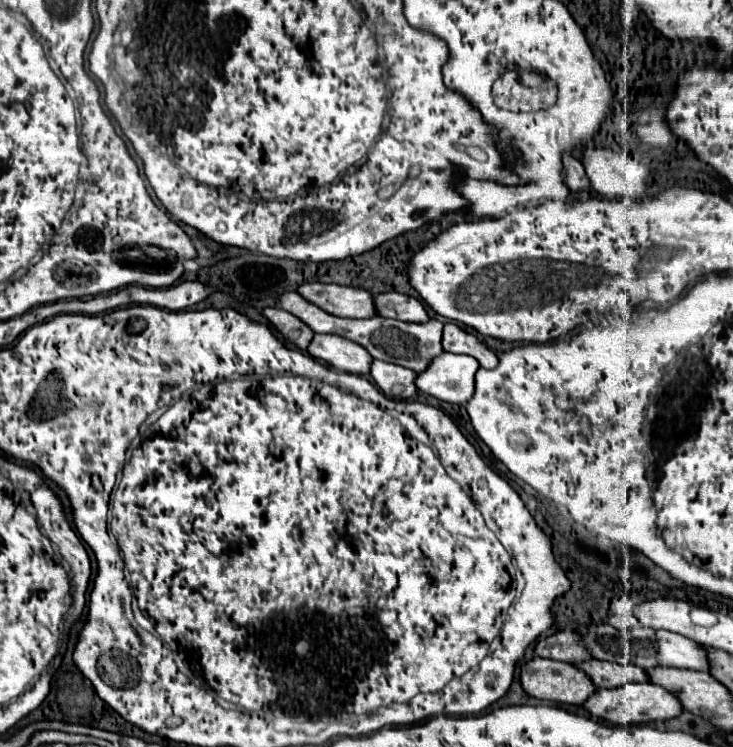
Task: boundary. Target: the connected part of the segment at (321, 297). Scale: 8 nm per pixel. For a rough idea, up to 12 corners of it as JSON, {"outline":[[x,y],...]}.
{"outline":[[304,283],[300,297],[336,317],[374,317],[364,289]]}

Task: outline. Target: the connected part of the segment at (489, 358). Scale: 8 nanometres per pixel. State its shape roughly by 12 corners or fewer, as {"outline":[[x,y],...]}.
{"outline":[[456,323],[444,325],[442,349],[494,369],[496,353]]}

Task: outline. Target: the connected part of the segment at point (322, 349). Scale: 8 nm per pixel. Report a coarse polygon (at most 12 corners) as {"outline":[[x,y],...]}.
{"outline":[[316,333],[306,353],[336,371],[366,375],[364,347]]}

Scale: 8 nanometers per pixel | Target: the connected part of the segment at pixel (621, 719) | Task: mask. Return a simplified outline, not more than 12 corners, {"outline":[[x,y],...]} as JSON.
{"outline":[[652,683],[596,689],[582,705],[614,725],[644,725],[682,713]]}

